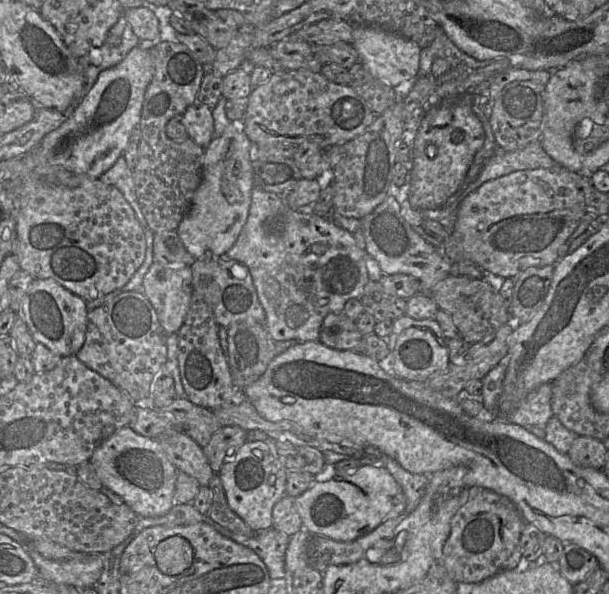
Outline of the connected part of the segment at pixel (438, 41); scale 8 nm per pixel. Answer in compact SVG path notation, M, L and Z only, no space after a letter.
M441 28L438 29L438 34L431 45L421 51L418 76L431 74L432 63L437 57L446 59L451 66L468 66L473 69L484 67L484 62L480 62L460 50Z

